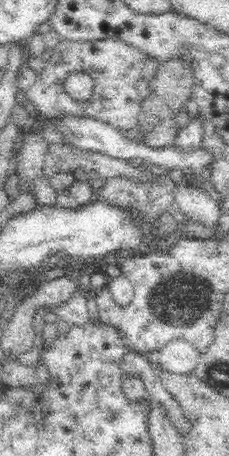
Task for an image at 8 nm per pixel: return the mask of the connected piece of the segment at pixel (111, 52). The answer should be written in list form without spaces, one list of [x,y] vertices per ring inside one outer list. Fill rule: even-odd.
[[[60,38],[56,46],[47,54],[48,62],[38,72],[38,79],[24,93],[28,100],[40,109],[42,119],[53,117],[60,111],[72,111],[90,115],[92,118],[102,117],[104,122],[116,129],[133,125],[133,118],[141,99],[136,90],[136,82],[143,77],[148,57],[137,48],[124,42],[112,39],[93,41],[76,41]],[[72,72],[82,72],[90,76],[93,82],[90,98],[75,100],[64,89],[64,82]]]

